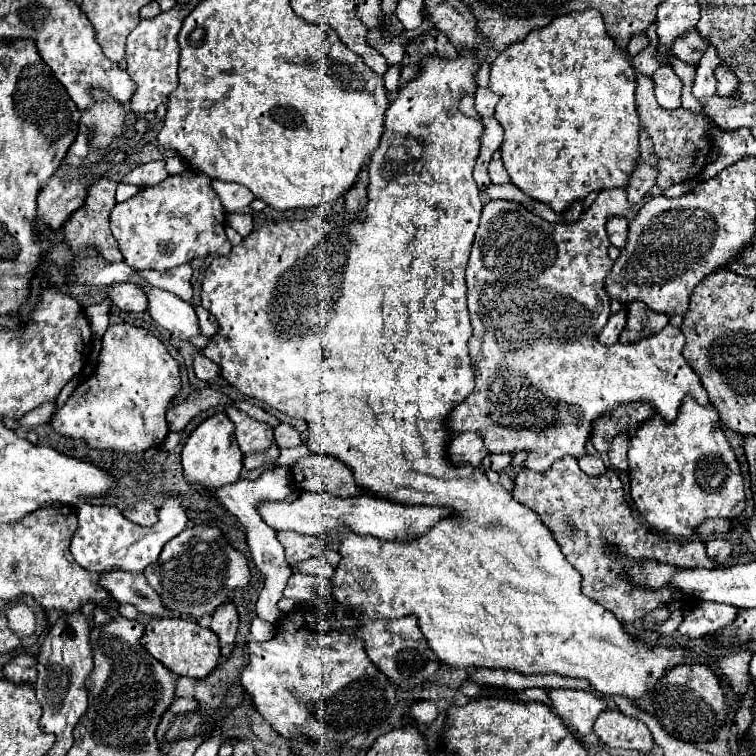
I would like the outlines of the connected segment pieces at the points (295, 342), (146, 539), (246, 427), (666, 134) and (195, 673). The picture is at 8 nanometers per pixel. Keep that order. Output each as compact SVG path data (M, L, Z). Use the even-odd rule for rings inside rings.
M465 48L465 50L459 50L457 58L451 58L451 60L447 60L447 58L433 58L433 56L427 58L427 60L423 60L423 62L419 64L419 72L417 72L415 80L409 80L409 82L405 82L405 84L399 86L397 96L395 96L395 100L391 100L391 106L389 106L389 110L387 110L385 134L383 134L383 138L381 138L381 146L377 148L377 152L373 154L371 164L369 164L369 190L367 190L367 194L369 194L369 204L367 204L365 212L355 214L355 216L353 216L353 214L345 214L345 212L337 212L337 214L329 216L327 220L325 220L325 218L311 218L311 220L291 220L291 222L265 224L263 228L259 228L259 230L251 232L249 236L245 236L243 242L241 242L239 246L235 246L227 256L219 256L219 258L215 258L215 260L209 264L209 268L205 270L203 284L201 284L201 306L203 306L205 310L209 310L209 312L217 318L221 330L219 330L219 334L217 334L215 338L211 338L211 344L203 350L203 354L205 354L209 360L213 360L215 364L221 366L221 376L223 376L229 384L233 384L241 394L251 396L251 398L257 398L257 400L269 404L271 408L275 408L275 410L279 410L279 412L291 416L291 418L303 418L303 420L307 420L307 422L309 422L309 430L311 430L307 444L309 444L311 452L315 452L315 454L329 454L329 456L335 456L335 458L343 460L343 462L345 462L347 466L351 466L351 470L355 472L355 480L359 482L361 488L365 486L365 490L369 490L369 492L373 492L373 494L377 494L377 496L381 496L381 498L395 500L395 502L405 502L405 504L431 504L431 506L451 506L451 508L457 510L457 514L459 514L457 518L441 520L431 532L427 532L425 536L421 536L421 538L415 540L415 542L383 542L383 540L373 538L373 536L357 536L357 534L353 534L353 532L349 532L349 530L343 530L343 532L341 532L341 548L339 548L339 552L341 552L343 560L339 562L339 566L337 566L337 570L335 570L335 578L333 578L333 590L335 590L335 592L333 592L333 594L335 594L335 600L337 600L337 602L343 602L347 610L357 610L357 612L361 614L359 624L365 624L367 620L373 620L373 618L379 618L379 616L383 616L383 618L399 618L399 616L405 616L405 614L415 614L415 616L419 618L419 628L421 628L423 636L427 638L431 650L433 650L435 654L439 654L439 660L441 660L443 664L451 666L451 668L465 668L465 670L471 670L471 668L491 668L491 670L493 670L493 668L495 668L495 670L511 670L511 672L517 672L517 674L523 674L523 676L531 676L531 674L559 674L559 676L565 676L565 678L579 678L579 680L587 680L587 682L591 684L591 690L595 690L601 698L623 696L623 698L631 700L631 704L639 706L639 702L641 702L643 698L649 698L649 696L653 694L653 690L655 690L657 682L663 678L665 670L669 670L669 668L681 664L687 652L689 651L689 656L691 656L693 650L691 650L691 648L685 648L685 646L649 646L649 644L645 644L645 642L633 638L631 634L627 634L627 630L625 630L623 624L615 618L613 612L605 610L599 602L587 598L587 596L581 592L581 574L579 574L579 572L577 572L577 570L565 560L565 556L563 556L559 544L555 542L551 530L547 530L547 526L537 518L535 512L531 512L527 506L515 502L513 496L507 494L507 492L501 488L501 484L491 484L491 482L485 478L485 472L483 472L481 468L473 468L473 466L463 466L463 468L459 468L459 466L453 466L453 464L447 462L447 442L445 442L445 438L447 438L449 434L445 434L445 430L443 430L445 418L447 418L447 414L449 414L459 402L463 402L463 400L473 392L473 386L475 386L475 382L473 382L473 370L471 370L471 358L469 358L469 350L467 350L467 340L471 338L473 328L471 328L469 312L467 312L467 304L465 304L465 294L467 294L467 286L465 286L465 264L467 264L469 250L471 250L471 244L473 244L473 236L475 236L475 230L477 230L477 226L479 226L479 216L481 216L481 200L479 200L479 188L477 188L477 184L475 184L475 180L473 180L473 166L475 166L477 156L479 156L479 138L483 136L483 124L481 124L479 120L475 120L475 118L465 116L465 114L459 110L459 102L461 102L461 98L467 94L467 90L477 90L477 72L479 72L477 52L471 50L471 48ZM395 134L401 134L401 136L405 136L405 138L417 138L417 140L421 142L421 146L423 146L423 154L421 154L421 158L415 158L415 162L411 162L411 158L407 158L407 160L397 160L397 162L395 162L395 160L389 160L391 140L395 138Z
M167 498L167 502L159 510L159 522L151 528L135 526L117 506L109 504L91 504L87 500L79 500L75 504L79 526L71 540L71 554L75 562L87 570L105 572L111 568L121 568L127 572L143 572L149 564L157 562L163 546L175 538L187 526L187 514L181 508L181 500Z
M227 406L225 414L235 424L235 438L237 438L237 444L243 454L265 452L275 442L271 426L253 420L251 416L247 416L245 412L241 412L233 406Z
M637 76L637 112L645 132L653 140L657 170L659 170L657 186L669 188L677 182L693 178L703 170L703 166L707 164L707 152L711 150L711 144L707 138L709 122L705 116L693 114L685 108L677 108L677 110L661 108L653 96L653 82L647 76Z
M155 618L145 626L143 634L145 650L165 664L177 676L189 676L197 680L205 680L219 666L219 638L213 630L201 628L197 622L183 618Z

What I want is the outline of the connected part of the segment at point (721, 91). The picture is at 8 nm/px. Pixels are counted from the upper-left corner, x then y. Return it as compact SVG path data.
M719 62L719 66L715 68L715 78L717 78L717 94L719 96L731 96L733 90L737 88L735 74L731 74L729 66L723 62Z

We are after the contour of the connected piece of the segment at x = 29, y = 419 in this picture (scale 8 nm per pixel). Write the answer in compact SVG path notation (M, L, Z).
M43 404L43 406L39 406L37 410L31 410L31 414L27 414L25 418L17 420L17 424L19 424L21 428L25 428L25 430L31 430L31 428L35 428L35 426L45 424L45 422L49 420L49 416L53 414L53 410L55 410L55 404Z

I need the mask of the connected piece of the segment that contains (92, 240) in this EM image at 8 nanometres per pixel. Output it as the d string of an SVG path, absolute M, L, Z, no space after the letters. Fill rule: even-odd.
M109 178L95 180L93 186L89 188L85 204L79 210L75 210L75 214L71 214L71 218L65 222L65 226L63 226L65 242L75 256L83 254L87 248L95 248L99 258L103 258L105 262L123 262L123 256L117 248L117 242L115 242L115 238L111 236L111 230L109 230L109 214L111 214L113 206L117 204L115 188L117 188L115 180L109 180Z

